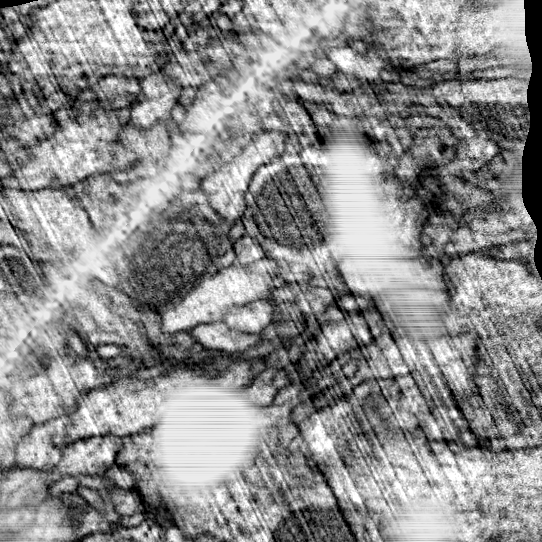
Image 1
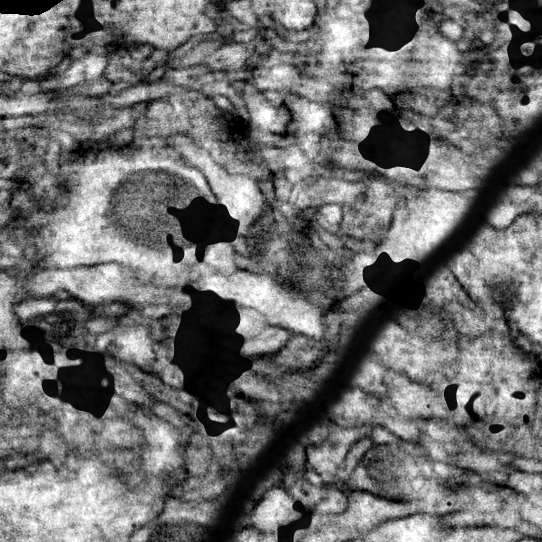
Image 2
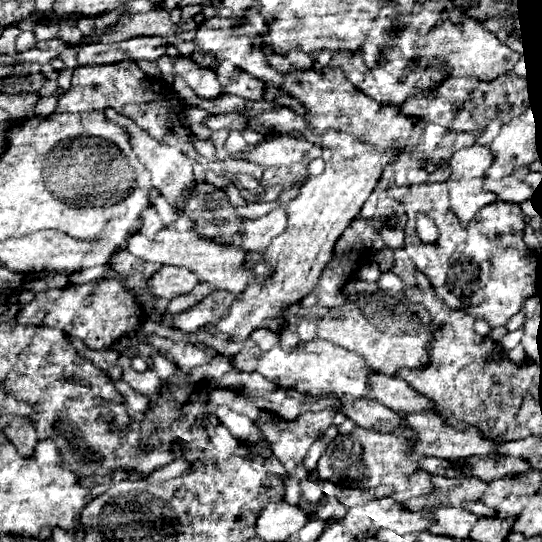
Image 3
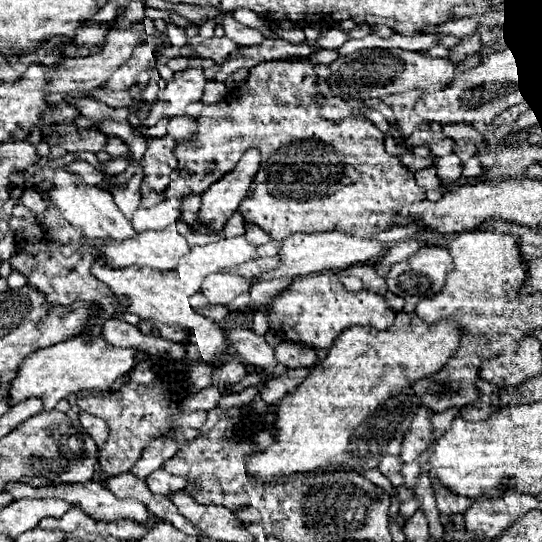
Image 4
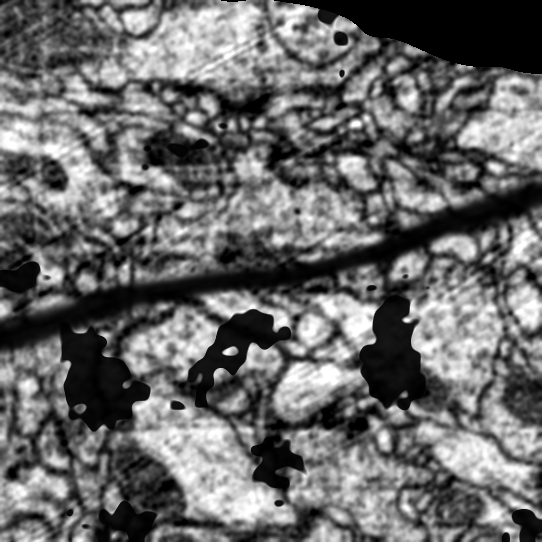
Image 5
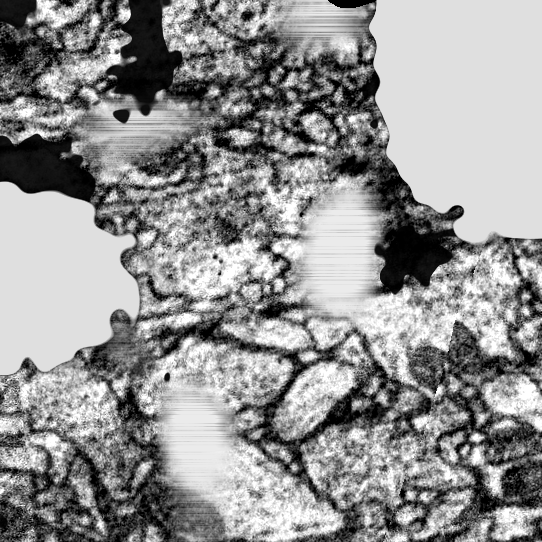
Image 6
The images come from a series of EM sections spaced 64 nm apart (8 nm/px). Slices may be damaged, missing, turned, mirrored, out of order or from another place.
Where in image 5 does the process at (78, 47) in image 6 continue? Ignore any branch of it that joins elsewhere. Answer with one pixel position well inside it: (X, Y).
(138, 22)

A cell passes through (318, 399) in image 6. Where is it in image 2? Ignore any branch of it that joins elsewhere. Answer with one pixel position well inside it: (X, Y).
(429, 231)

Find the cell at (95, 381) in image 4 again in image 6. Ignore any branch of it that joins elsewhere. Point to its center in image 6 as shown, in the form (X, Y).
(507, 394)

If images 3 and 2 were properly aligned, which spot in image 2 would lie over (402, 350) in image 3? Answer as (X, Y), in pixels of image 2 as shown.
(440, 361)

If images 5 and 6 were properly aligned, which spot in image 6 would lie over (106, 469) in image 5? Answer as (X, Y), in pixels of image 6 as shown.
(131, 499)

